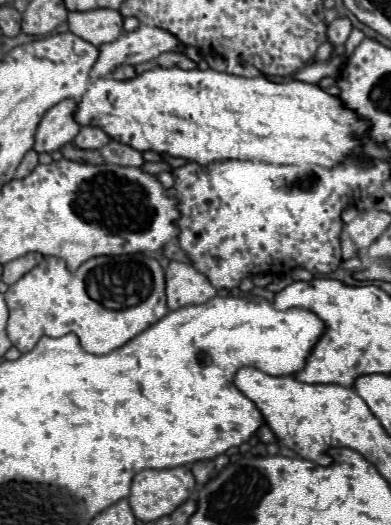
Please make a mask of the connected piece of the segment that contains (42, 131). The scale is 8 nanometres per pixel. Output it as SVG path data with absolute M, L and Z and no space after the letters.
M64 100L50 108L38 124L32 150L36 150L38 154L52 154L54 150L60 150L64 144L72 142L80 130L80 126L72 118L72 110L76 110L74 100Z

